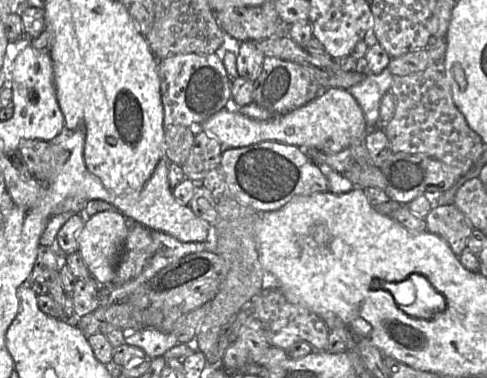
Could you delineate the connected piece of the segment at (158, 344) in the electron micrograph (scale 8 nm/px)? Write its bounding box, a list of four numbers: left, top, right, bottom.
[124,328,178,359]

